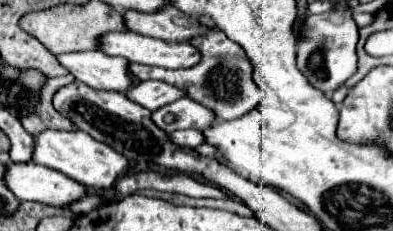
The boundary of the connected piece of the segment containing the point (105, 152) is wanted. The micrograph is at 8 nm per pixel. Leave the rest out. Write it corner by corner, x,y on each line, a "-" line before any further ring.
44,131
36,139
32,159
38,165
56,169
68,175
70,179
76,179
78,183
84,183
86,187
94,187
94,189
114,187
118,177
126,175
130,169
130,161
124,155
120,155
106,143
100,143
82,131

